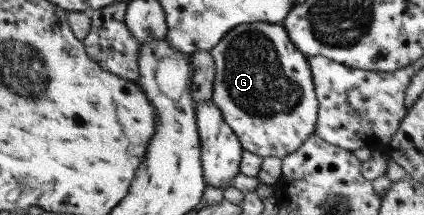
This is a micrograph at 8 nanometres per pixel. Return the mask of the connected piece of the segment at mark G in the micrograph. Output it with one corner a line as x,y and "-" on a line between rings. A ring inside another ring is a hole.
253,22
238,24
208,50
214,63
211,99
218,107
222,121
238,137
239,144
256,156
284,156
296,151
314,132
317,118
312,76
307,57
290,42
285,28
278,23

